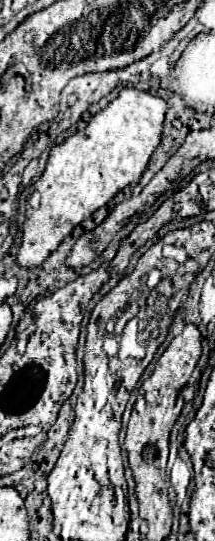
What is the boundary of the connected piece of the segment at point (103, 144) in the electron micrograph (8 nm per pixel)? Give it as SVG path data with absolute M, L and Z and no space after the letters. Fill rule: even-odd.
M123 88L83 130L77 130L65 142L51 148L47 168L31 186L27 200L23 242L17 254L19 266L41 266L77 224L109 204L119 190L141 180L151 154L161 142L165 112L167 102L163 98L135 88Z

